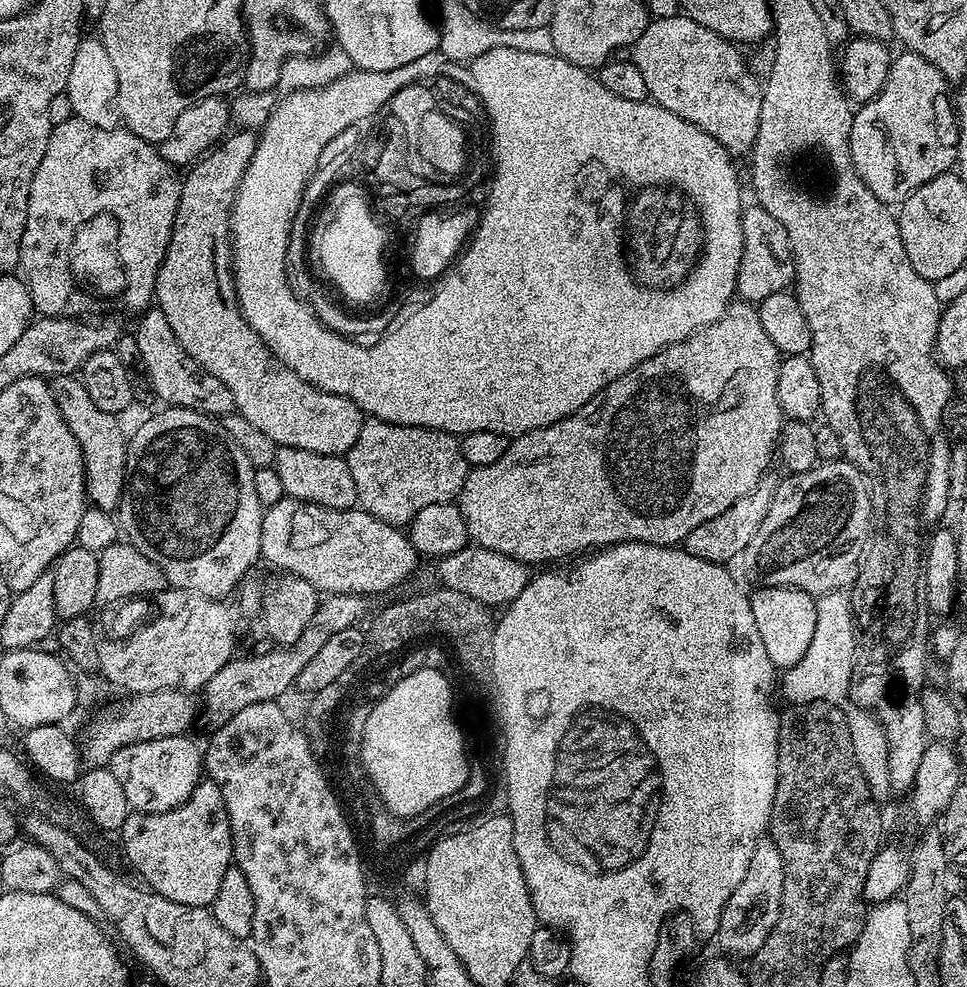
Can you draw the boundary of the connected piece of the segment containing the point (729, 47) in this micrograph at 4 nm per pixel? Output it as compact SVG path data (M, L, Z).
M677 14L670 18L649 19L646 30L642 30L631 50L634 66L642 73L649 97L655 103L706 131L733 155L751 151L757 137L763 91L759 79L752 76L738 52L740 50L731 41L714 34L709 27L694 22L689 16Z

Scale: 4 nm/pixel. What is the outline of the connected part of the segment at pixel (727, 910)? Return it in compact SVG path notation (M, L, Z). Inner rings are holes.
M761 839L757 843L753 856L750 857L750 866L742 878L742 883L738 886L738 890L734 890L734 894L730 894L730 902L726 902L722 910L720 928L716 931L715 939L720 940L721 946L725 948L723 951L729 957L751 958L756 955L762 942L766 942L770 930L774 930L780 917L783 882L783 855L772 839Z

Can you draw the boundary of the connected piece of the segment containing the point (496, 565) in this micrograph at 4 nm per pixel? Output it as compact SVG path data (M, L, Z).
M469 546L458 550L458 554L441 556L435 564L435 583L439 587L458 590L458 594L470 594L470 598L478 598L478 602L489 606L512 604L514 598L518 598L518 594L526 590L530 579L529 565L506 554L498 554L494 550L486 550L479 546Z

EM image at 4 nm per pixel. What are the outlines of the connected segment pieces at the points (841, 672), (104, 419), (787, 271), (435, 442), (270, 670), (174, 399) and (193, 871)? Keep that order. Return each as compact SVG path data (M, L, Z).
M847 589L827 592L816 601L817 621L809 649L801 662L785 669L780 678L787 703L809 704L812 701L826 701L836 707L843 707L854 742L857 762L866 778L871 796L879 804L886 803L892 791L889 786L889 751L886 747L885 731L878 721L856 704L849 702L849 686L855 675L858 663L858 633L855 628L855 616L852 613L852 595Z
M79 375L53 376L50 383L54 402L58 402L58 410L66 426L70 426L70 434L78 438L78 446L82 450L84 477L91 507L115 513L120 507L120 499L124 493L128 457L128 440L126 432L124 436L123 426L116 421L119 420L117 413L107 412L102 410L102 406L97 406Z
M745 207L740 214L744 249L736 275L736 296L744 302L759 302L770 298L770 294L791 289L796 278L796 271L794 270L794 254L790 250L790 238L782 222L766 214L764 208L751 207Z
M365 419L358 434L358 442L346 453L350 466L350 475L354 478L356 502L364 511L382 522L403 529L411 524L414 514L425 506L434 506L438 502L453 503L464 489L464 483L470 471L466 458L460 453L460 441L442 430L423 428L422 426L402 426L385 420Z
M325 595L318 610L314 610L314 618L310 618L310 626L302 630L302 638L298 638L298 642L289 646L273 647L272 651L266 654L249 654L241 660L228 660L226 666L222 666L222 670L218 670L218 674L214 674L214 678L204 684L204 704L202 700L199 719L204 719L209 724L209 729L215 730L230 722L230 718L234 718L238 710L246 710L246 706L252 706L254 702L279 701L280 696L293 691L298 674L302 674L302 666L306 666L306 662L310 662L310 658L314 658L314 654L318 654L318 650L322 650L322 646L326 646L326 642L334 638L334 634L357 627L361 623L359 620L364 615L369 615L368 604L370 600L367 596Z
M152 306L139 317L134 329L138 342L139 363L144 364L144 372L148 375L148 384L152 392L164 406L185 408L201 412L213 418L223 418L236 407L234 394L214 374L210 374L186 350L182 350L182 342L174 338L174 330L170 330L170 322L166 322L166 314L158 306Z
M201 779L200 784L190 794L182 806L165 812L132 812L122 822L118 839L124 843L124 856L132 863L132 868L145 880L151 891L170 898L170 902L182 902L182 906L208 908L218 894L218 885L222 883L222 874L233 867L232 831L230 818L226 814L226 802L222 790L212 780Z

